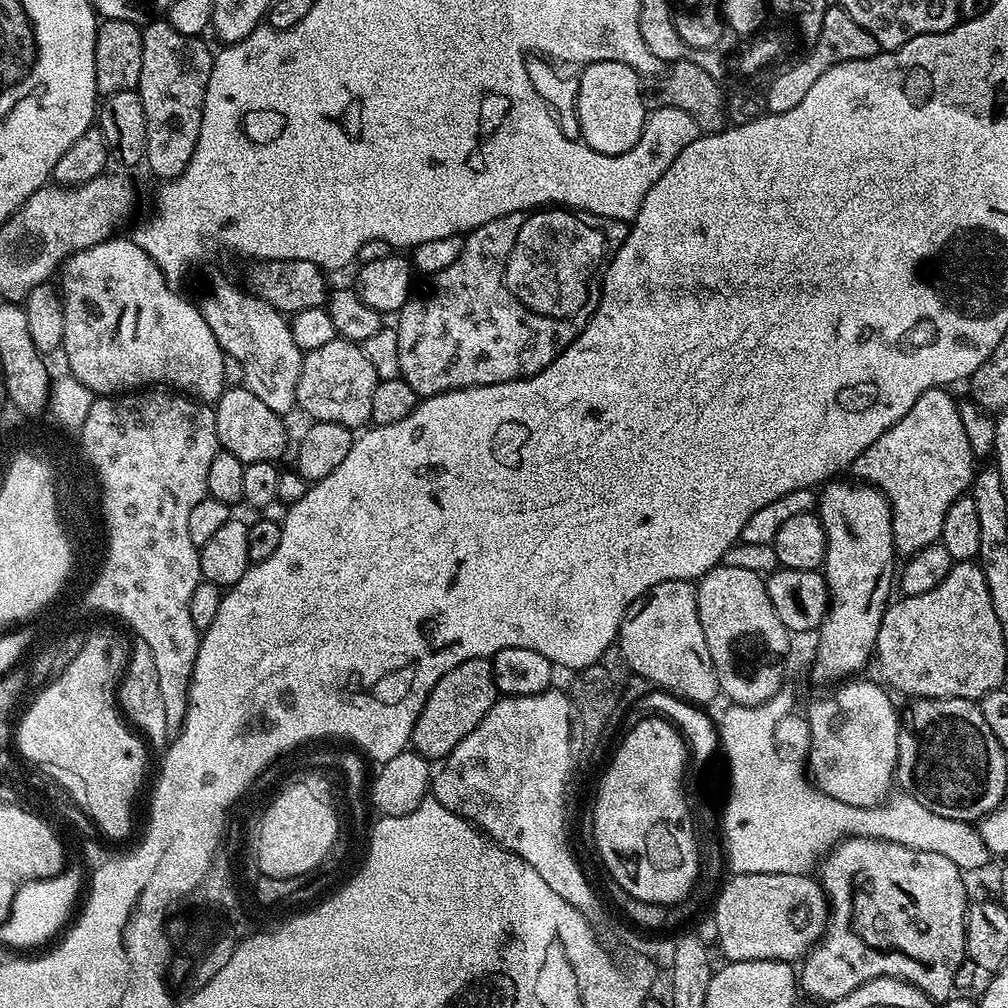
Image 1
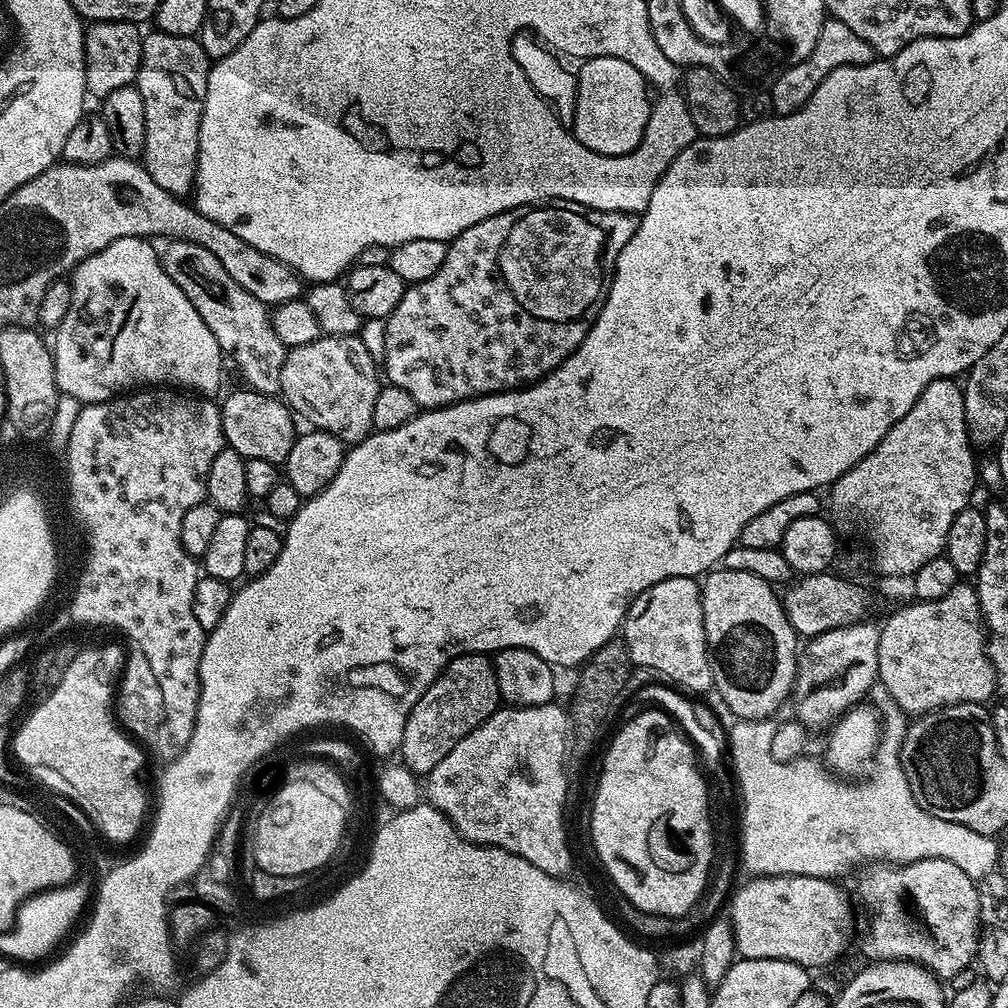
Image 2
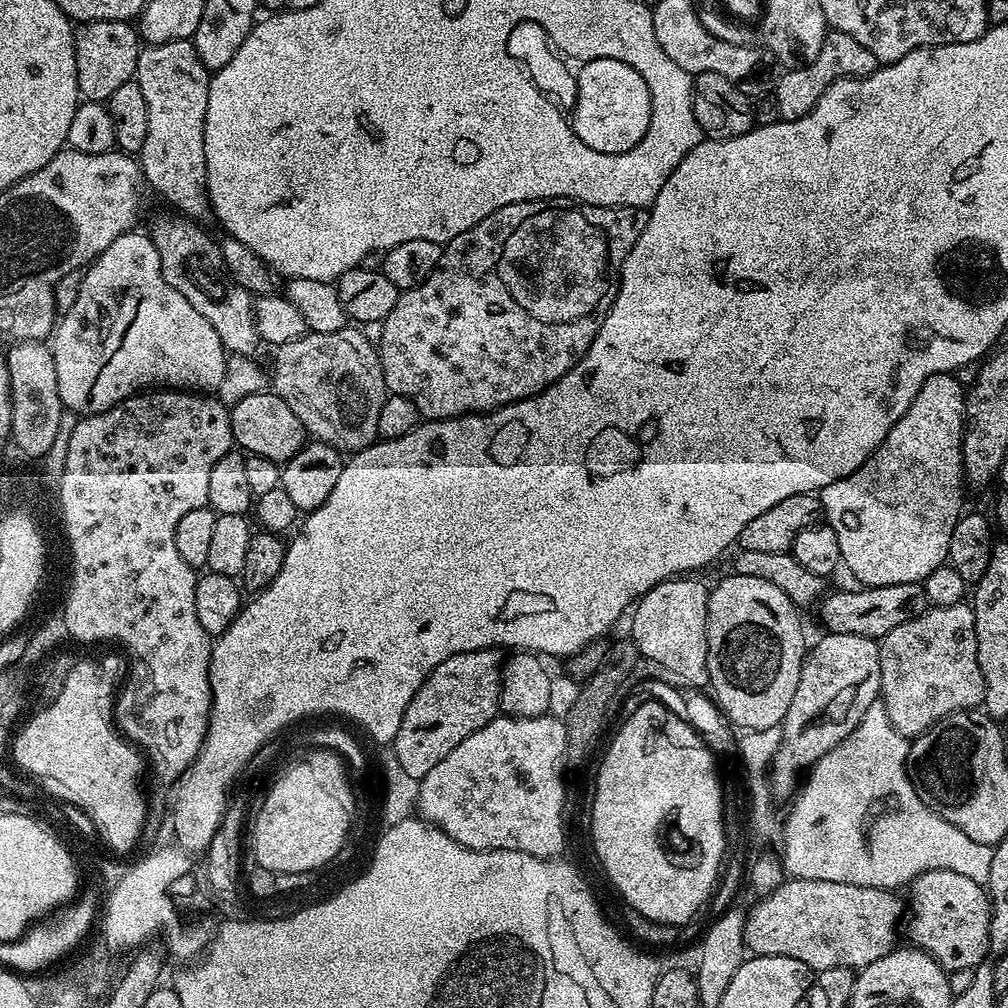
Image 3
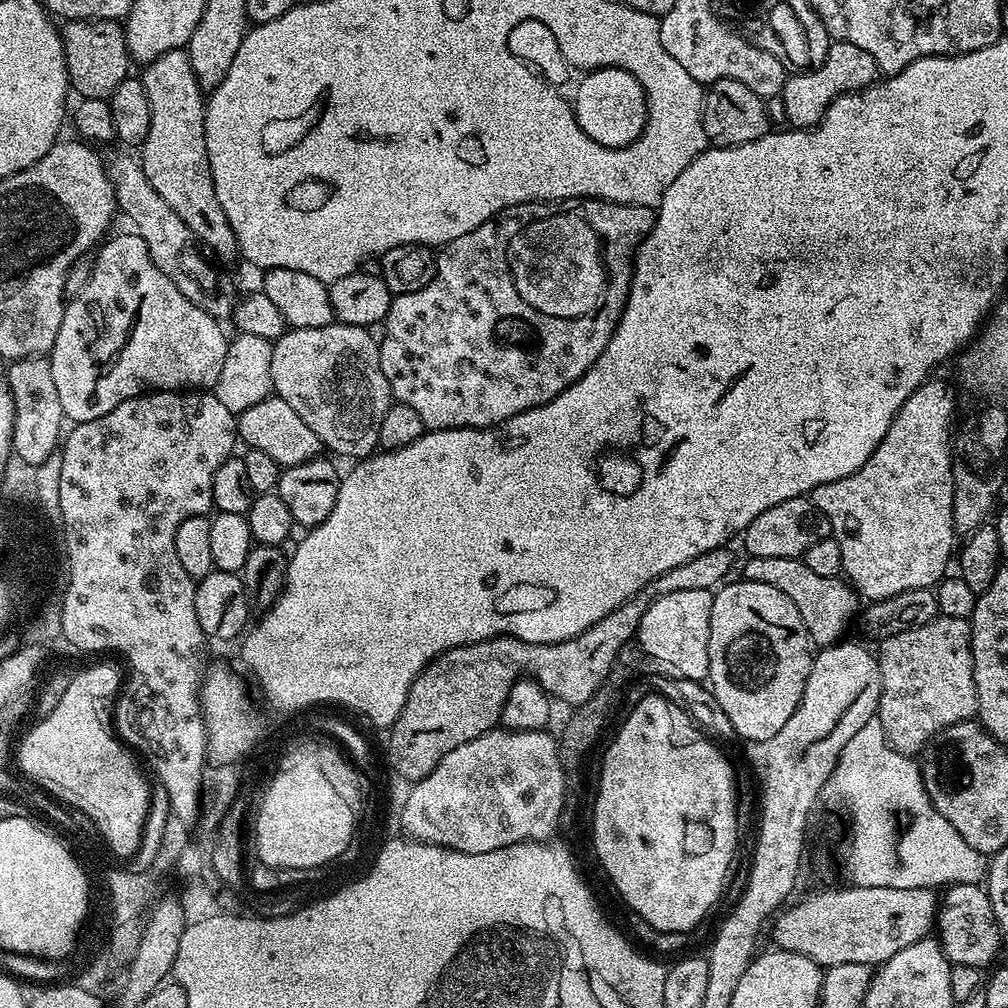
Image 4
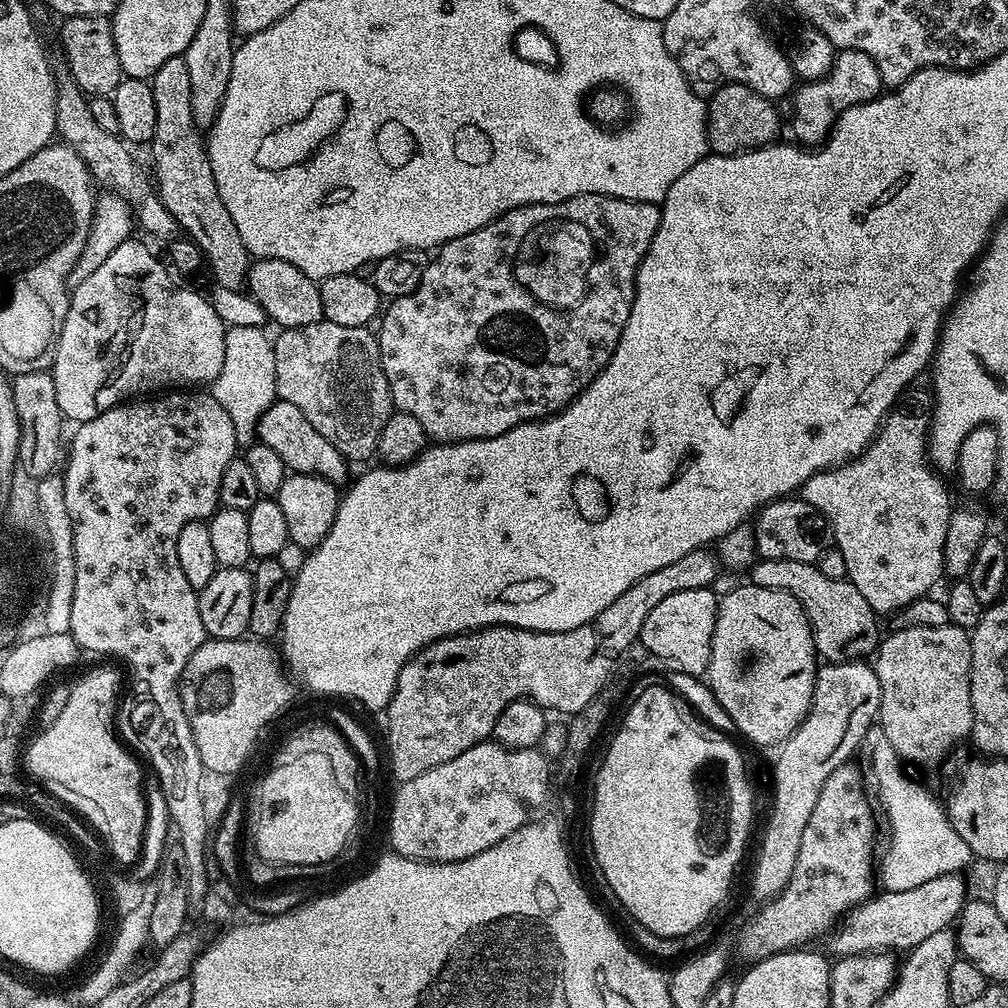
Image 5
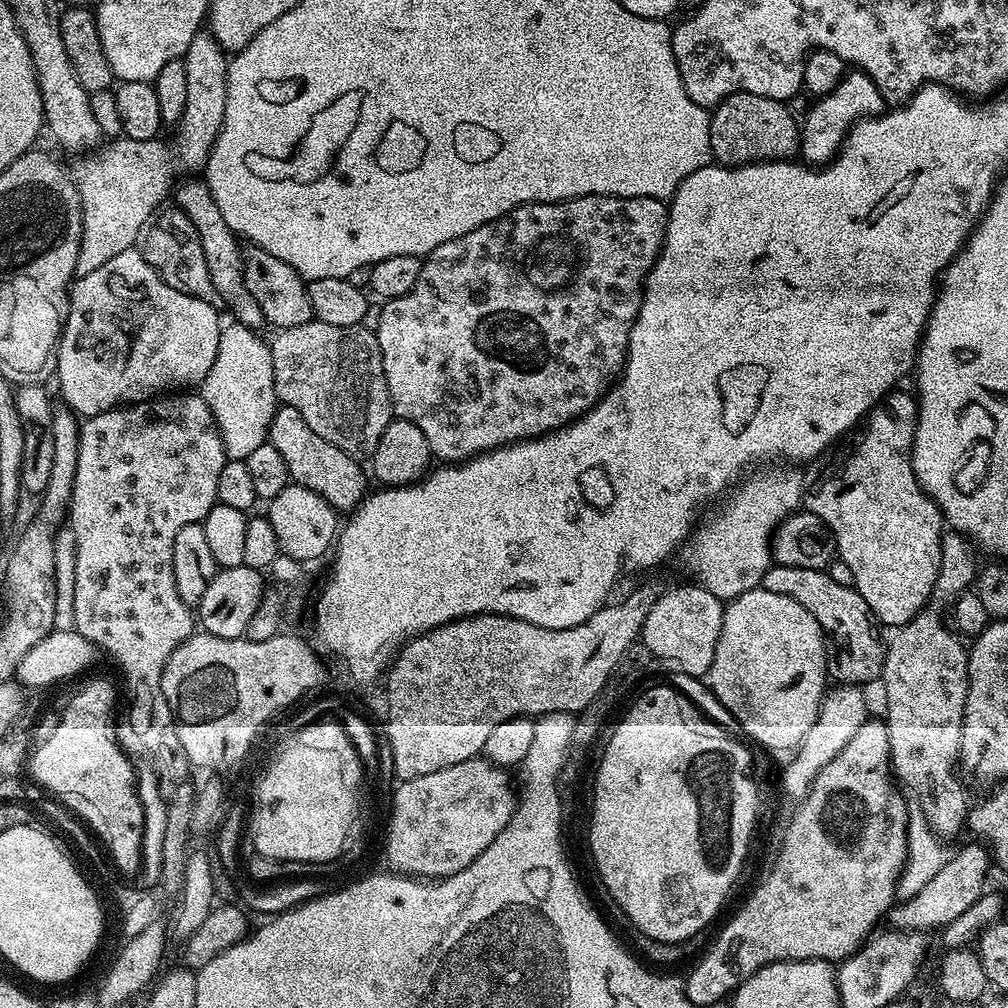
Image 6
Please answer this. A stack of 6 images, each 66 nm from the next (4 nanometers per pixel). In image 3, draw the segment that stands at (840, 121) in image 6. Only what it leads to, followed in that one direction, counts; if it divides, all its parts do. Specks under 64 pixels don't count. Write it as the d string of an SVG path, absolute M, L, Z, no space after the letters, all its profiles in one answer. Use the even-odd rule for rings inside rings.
M835 30L829 31L828 37L822 42L822 50L808 64L800 67L789 68L781 71L781 76L776 80L774 95L778 102L778 110L782 120L797 120L802 118L822 98L822 94L836 80L842 80L846 76L869 76L878 66L874 54L850 38L850 34L842 34Z

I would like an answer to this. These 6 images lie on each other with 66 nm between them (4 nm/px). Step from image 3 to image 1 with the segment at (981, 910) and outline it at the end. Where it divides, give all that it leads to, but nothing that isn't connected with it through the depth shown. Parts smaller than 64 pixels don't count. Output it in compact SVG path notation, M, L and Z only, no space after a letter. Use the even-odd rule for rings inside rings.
M850 836L829 850L818 864L820 887L828 897L828 926L819 944L808 951L798 968L798 988L816 1000L846 998L866 980L897 976L918 986L933 1002L954 996L954 974L966 958L966 914L970 899L963 888L962 869L937 852L914 850L889 840Z

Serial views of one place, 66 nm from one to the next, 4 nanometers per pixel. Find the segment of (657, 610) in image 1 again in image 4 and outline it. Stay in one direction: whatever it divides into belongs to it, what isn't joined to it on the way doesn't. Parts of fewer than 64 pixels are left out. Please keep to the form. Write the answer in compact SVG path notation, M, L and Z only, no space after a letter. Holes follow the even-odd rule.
M674 590L674 594L666 594L653 600L648 605L646 614L642 614L642 622L638 633L640 651L645 656L653 656L667 662L680 677L697 682L707 681L710 670L710 606L712 592L706 590Z

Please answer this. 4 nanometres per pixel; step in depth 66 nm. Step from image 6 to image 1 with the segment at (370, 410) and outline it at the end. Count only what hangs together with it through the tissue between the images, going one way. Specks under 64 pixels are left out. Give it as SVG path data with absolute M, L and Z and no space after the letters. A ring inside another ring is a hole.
M339 338L318 346L318 350L304 353L302 370L298 378L296 403L299 411L312 416L316 422L334 422L353 430L360 430L371 421L370 405L378 379L361 345Z

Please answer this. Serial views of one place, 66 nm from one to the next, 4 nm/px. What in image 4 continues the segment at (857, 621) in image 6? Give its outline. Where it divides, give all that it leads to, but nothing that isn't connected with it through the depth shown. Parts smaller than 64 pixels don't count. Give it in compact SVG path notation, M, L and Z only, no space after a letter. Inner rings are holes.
M748 556L745 561L743 579L766 582L766 586L774 586L774 590L782 590L782 594L786 594L786 598L798 606L798 614L802 614L808 639L813 645L827 646L845 639L844 631L851 626L855 616L857 619L862 608L861 597L847 579L840 576L822 578L822 574L814 574L814 570L810 570L810 566L806 566L800 558Z

